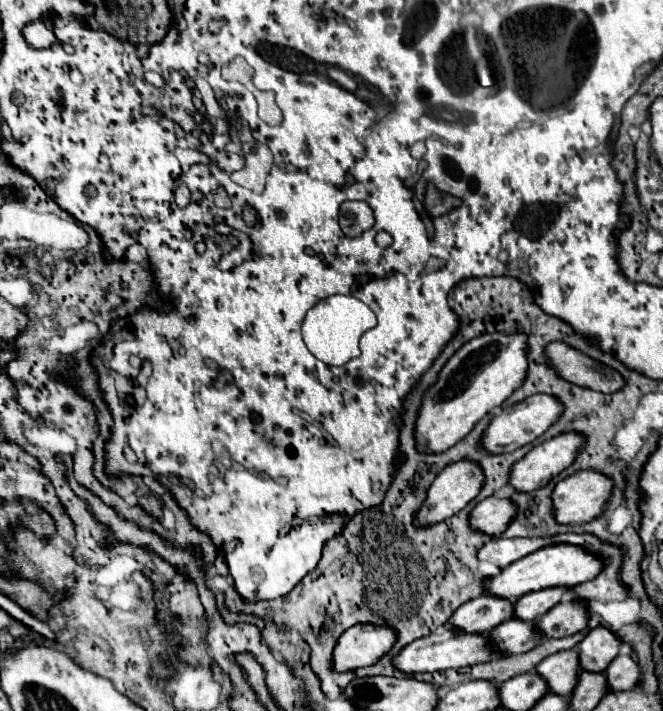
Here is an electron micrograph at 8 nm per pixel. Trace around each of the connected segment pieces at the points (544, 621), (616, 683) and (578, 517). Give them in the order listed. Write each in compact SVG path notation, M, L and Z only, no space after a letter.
M560 602L534 622L546 638L564 638L584 630L588 624L588 612L580 602Z
M618 654L604 670L604 676L608 682L608 690L620 692L620 690L634 688L638 684L640 668L630 654Z
M580 470L554 486L552 510L558 524L584 524L602 514L612 480L594 470Z

